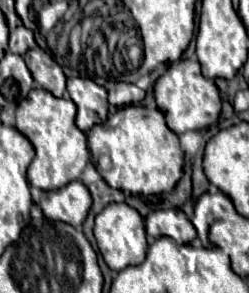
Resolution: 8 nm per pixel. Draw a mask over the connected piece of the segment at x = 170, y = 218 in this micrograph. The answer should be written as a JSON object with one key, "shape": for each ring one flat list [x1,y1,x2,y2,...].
{"shape":[[181,209,153,211,145,219,145,231,149,237,171,237,177,245,187,245,197,237,195,227]]}

